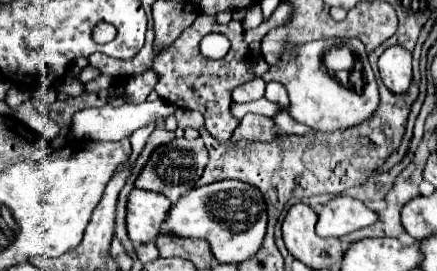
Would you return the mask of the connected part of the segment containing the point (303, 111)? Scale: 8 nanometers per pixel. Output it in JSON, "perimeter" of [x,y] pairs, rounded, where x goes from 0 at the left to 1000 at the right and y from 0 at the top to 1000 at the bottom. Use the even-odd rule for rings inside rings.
{"perimeter":[[[746,144],[746,151],[700,159],[696,173],[654,173],[650,218],[641,218],[636,240],[618,247],[609,262],[609,277],[600,277],[600,292],[604,299],[641,299],[659,328],[664,432],[673,446],[696,454],[696,461],[714,469],[719,483],[737,483],[737,491],[787,483],[787,476],[801,476],[801,469],[815,469],[815,461],[842,446],[870,380],[860,292],[856,292],[847,240],[842,240],[842,203],[833,188],[833,166],[815,144]],[[783,166],[792,166],[833,240],[833,277],[828,277],[833,328],[828,336],[810,336],[810,328],[778,314],[778,299],[769,299],[741,255],[741,203],[760,173],[783,173]]]}

